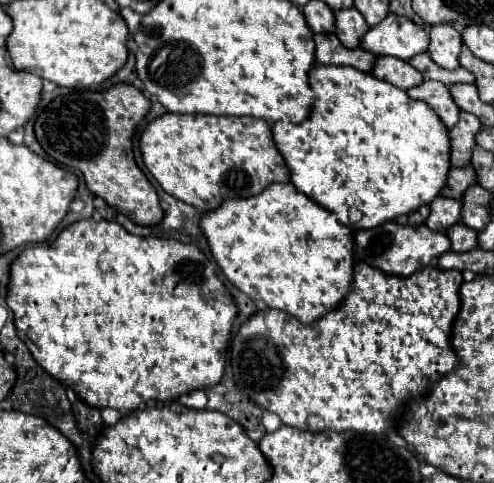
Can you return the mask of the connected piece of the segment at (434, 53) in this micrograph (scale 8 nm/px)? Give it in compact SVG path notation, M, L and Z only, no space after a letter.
M441 24L429 28L429 38L431 38L431 46L429 46L431 58L447 70L457 70L461 66L459 64L459 54L463 48L461 34L453 26Z

